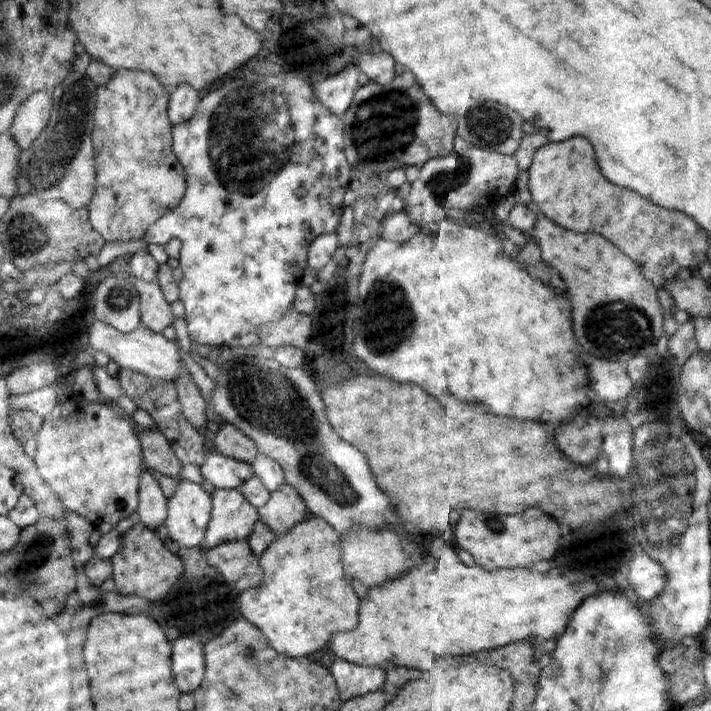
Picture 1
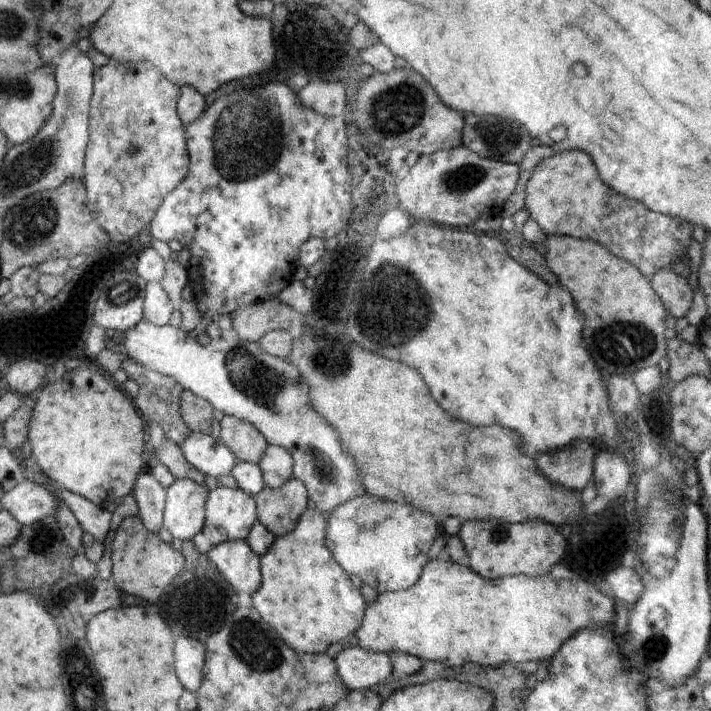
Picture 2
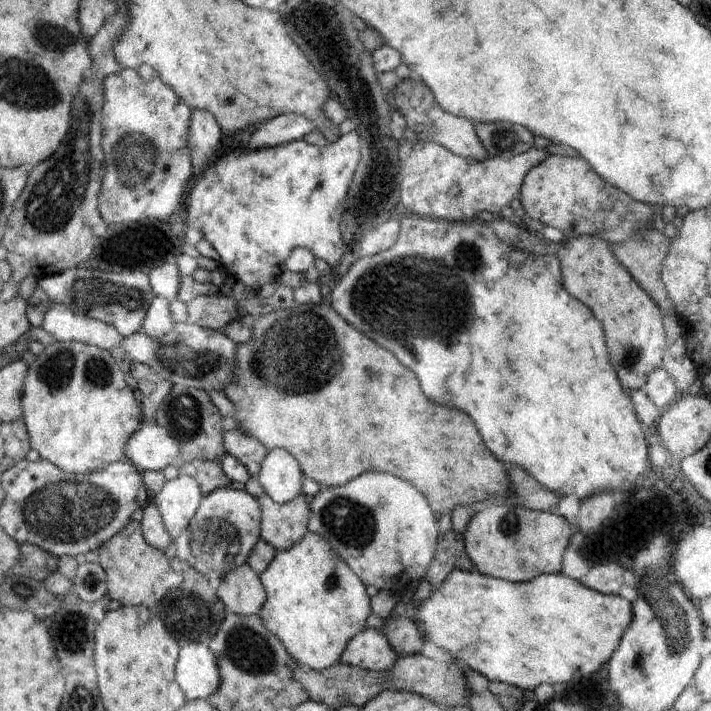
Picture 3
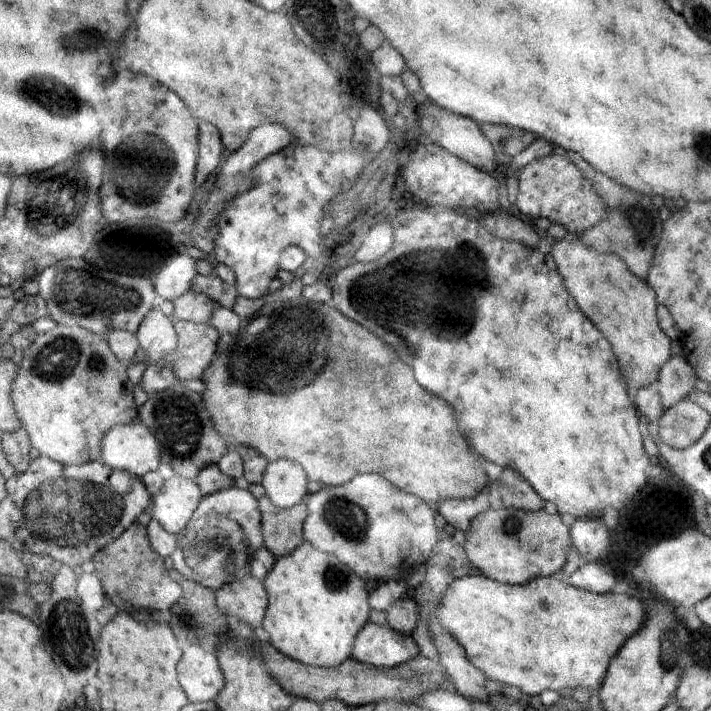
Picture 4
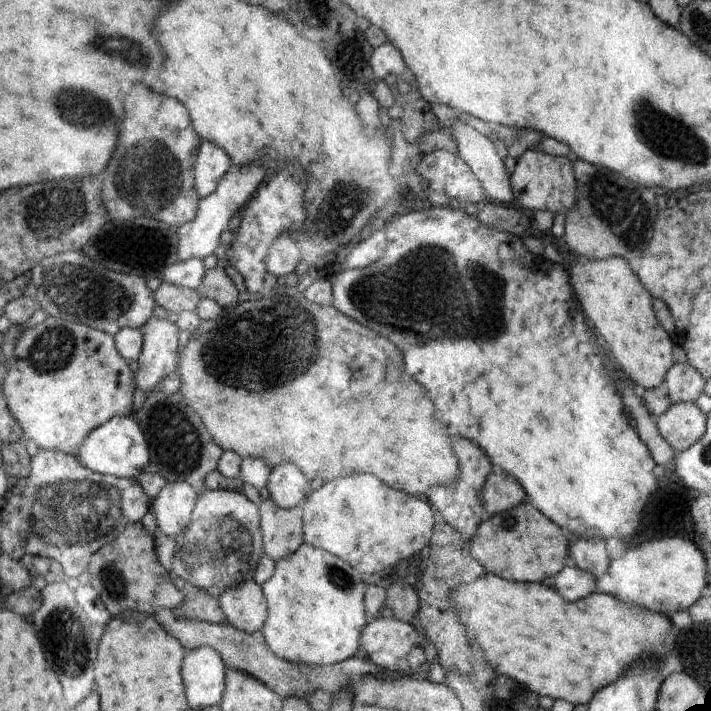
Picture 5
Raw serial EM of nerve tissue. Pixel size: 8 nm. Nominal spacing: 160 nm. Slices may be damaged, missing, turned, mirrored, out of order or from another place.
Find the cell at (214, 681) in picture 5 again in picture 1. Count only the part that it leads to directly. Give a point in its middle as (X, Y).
(189, 660)

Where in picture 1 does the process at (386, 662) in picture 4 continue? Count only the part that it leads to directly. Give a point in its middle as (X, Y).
(355, 680)

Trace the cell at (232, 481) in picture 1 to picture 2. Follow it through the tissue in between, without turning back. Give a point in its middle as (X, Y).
(209, 455)

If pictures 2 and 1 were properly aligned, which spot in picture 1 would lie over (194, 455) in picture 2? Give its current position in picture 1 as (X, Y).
(193, 464)

